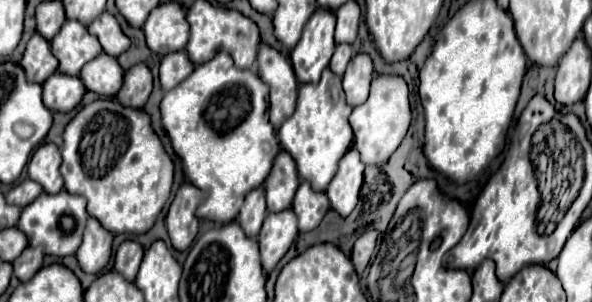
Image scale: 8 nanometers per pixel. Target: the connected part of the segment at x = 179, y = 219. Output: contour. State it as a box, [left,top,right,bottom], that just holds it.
[165,183,199,251]

